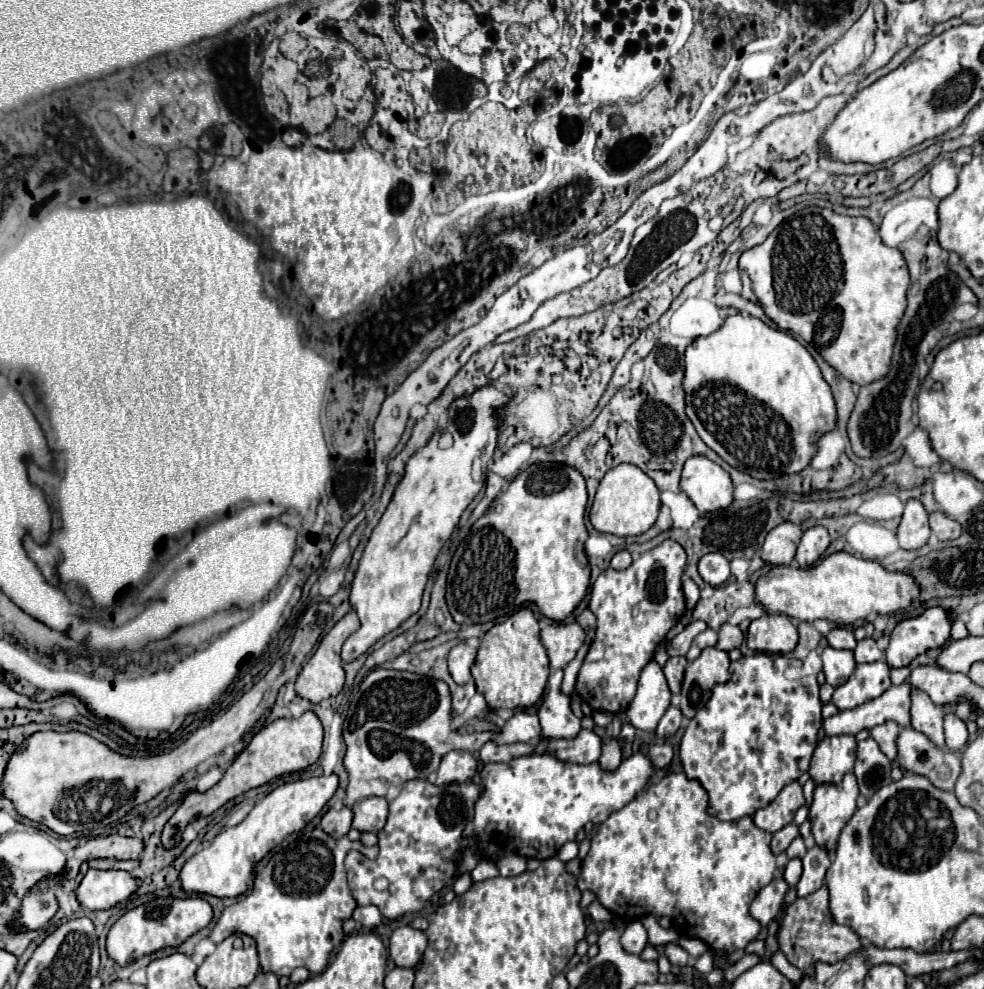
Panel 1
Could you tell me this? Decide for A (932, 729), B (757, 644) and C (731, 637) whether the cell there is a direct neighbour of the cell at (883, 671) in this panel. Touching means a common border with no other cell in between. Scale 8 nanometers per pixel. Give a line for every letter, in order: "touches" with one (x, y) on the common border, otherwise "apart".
A: apart
B: apart
C: apart

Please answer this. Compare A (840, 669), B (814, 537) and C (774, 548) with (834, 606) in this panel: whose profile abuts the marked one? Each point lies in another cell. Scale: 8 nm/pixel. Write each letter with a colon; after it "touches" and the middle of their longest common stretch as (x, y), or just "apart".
A: apart
B: touches (806, 567)
C: touches (784, 564)

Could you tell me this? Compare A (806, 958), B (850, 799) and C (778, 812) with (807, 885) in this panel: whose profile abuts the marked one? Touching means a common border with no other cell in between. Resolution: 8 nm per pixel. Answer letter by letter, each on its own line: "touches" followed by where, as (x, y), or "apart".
A: touches (810, 893)
B: touches (822, 847)
C: apart

